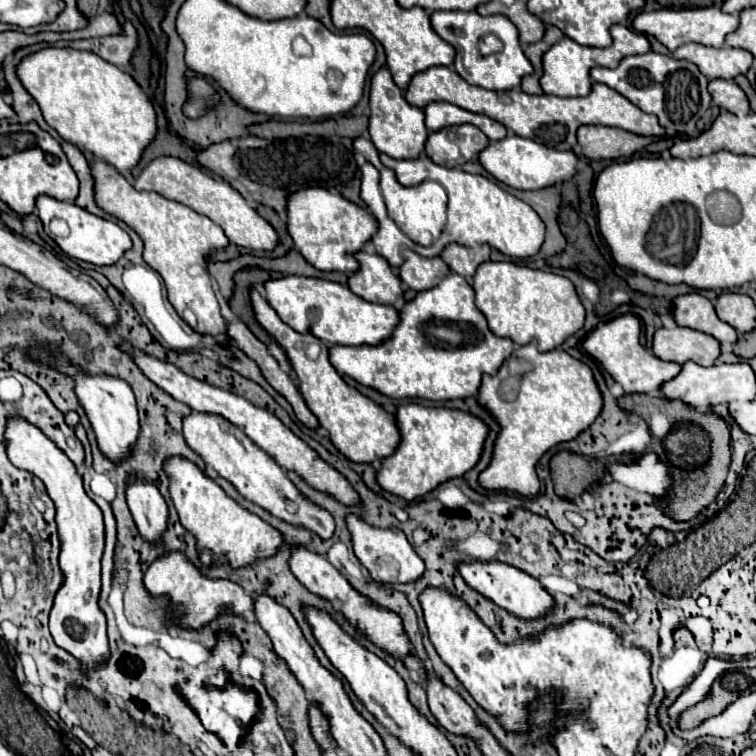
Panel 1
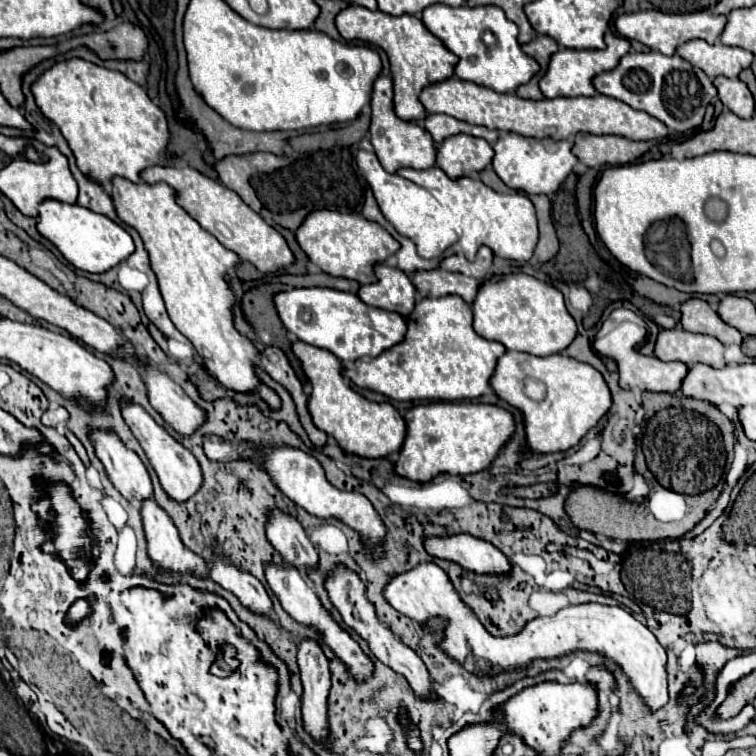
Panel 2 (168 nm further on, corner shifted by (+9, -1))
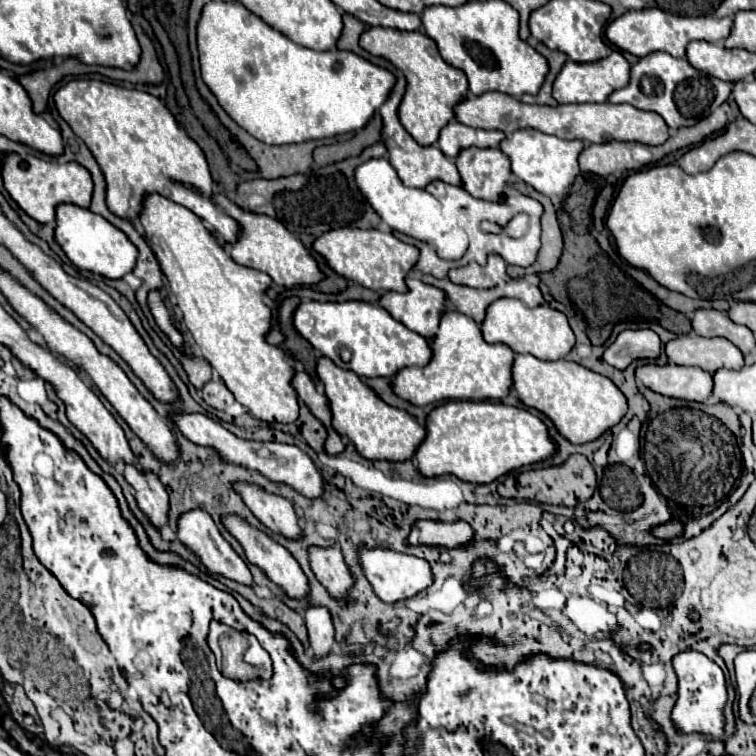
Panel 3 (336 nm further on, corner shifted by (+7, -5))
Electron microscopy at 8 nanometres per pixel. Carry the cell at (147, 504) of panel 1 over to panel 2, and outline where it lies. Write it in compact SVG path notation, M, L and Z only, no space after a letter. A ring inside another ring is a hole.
M92 429L88 437L94 445L96 457L106 469L108 479L126 499L152 497L152 481L144 463L112 429Z

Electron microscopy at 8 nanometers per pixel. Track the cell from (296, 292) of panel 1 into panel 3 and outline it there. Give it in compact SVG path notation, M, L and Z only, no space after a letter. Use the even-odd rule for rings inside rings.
M304 301L294 311L294 327L316 351L320 351L324 357L334 361L338 367L352 369L356 375L392 377L398 369L408 367L408 365L422 367L432 357L428 341L422 335L406 329L378 303ZM340 347L343 348L340 350Z

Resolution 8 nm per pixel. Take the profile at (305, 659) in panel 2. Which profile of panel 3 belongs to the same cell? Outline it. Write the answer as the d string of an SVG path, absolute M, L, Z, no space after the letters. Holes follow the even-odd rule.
M310 607L306 611L306 627L308 627L308 641L314 657L322 659L334 649L334 627L328 609Z

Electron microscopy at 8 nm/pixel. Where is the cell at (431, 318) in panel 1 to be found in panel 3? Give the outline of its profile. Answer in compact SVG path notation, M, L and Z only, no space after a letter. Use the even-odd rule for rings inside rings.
M446 307L440 317L438 333L428 339L432 349L432 359L424 367L404 367L400 369L392 381L392 391L400 397L410 401L412 405L424 407L428 403L438 403L446 399L460 399L460 401L484 401L484 399L502 399L510 393L512 385L512 361L514 353L508 345L496 343L488 345L482 339L480 327L474 319L466 317L464 313Z

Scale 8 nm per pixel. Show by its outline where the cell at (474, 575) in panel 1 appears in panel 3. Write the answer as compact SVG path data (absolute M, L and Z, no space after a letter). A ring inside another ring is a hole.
M418 521L410 531L408 541L412 545L458 549L474 541L474 531L468 523L440 523L440 521Z

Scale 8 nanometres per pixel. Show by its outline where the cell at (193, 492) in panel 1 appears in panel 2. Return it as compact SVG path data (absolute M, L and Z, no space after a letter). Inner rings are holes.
M120 399L120 407L122 407L122 417L126 421L126 425L130 427L130 431L134 433L134 437L138 439L138 443L142 445L146 457L150 459L154 471L158 473L158 479L164 487L164 491L174 499L174 501L186 501L190 499L202 485L202 471L200 465L196 461L196 457L184 449L184 445L180 441L176 441L164 427L160 427L142 405L136 405L128 399Z

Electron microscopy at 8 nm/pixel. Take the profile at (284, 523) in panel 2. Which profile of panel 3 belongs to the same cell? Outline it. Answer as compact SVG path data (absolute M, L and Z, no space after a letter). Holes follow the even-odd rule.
M236 483L234 489L242 495L244 503L256 515L256 519L262 525L266 525L272 533L278 533L294 541L302 539L302 529L298 525L294 505L288 499L266 493L264 489L258 489L256 485L246 485L246 483Z

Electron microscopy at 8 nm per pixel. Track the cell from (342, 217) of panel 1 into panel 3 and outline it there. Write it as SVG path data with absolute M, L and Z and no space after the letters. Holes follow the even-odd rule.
M356 227L332 229L322 233L312 247L316 253L320 253L326 259L326 263L338 275L374 291L404 293L406 291L404 277L418 261L418 251L414 245L402 243L390 231L378 231L378 229L356 229Z

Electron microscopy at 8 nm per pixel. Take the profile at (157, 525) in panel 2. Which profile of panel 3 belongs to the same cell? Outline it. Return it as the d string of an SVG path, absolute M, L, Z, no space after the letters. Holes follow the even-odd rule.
M126 465L124 467L126 481L136 489L136 501L142 513L148 517L148 521L160 531L164 525L168 525L168 493L154 477L154 473L142 471L138 465Z

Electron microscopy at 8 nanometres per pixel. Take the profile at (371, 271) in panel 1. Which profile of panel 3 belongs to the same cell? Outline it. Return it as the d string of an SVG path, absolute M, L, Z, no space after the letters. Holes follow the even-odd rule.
M406 277L404 281L408 287L406 293L388 291L380 297L378 305L408 329L430 339L438 329L444 293L416 277Z

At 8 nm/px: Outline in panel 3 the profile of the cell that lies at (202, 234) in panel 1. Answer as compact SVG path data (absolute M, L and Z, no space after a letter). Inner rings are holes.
M148 193L142 199L138 219L144 227L144 237L168 279L188 333L204 359L220 373L236 401L248 407L260 421L296 421L298 399L290 385L294 369L280 347L272 347L264 341L264 335L270 331L272 315L270 307L262 303L262 295L270 285L270 277L262 271L234 263L196 213L160 193Z

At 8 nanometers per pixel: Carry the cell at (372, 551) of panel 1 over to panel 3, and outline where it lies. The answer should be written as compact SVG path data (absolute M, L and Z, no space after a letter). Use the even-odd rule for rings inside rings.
M192 413L192 415L174 415L174 421L180 427L180 431L192 443L202 445L202 447L204 445L212 447L226 463L242 465L246 469L256 469L266 479L270 479L274 483L284 483L284 485L292 487L296 493L308 497L308 499L318 499L318 497L324 495L324 481L322 481L320 469L296 445L278 443L278 441L246 441L246 439L238 439L228 429L224 429L218 421L214 421L214 419L206 417L206 415L198 415L198 413Z

